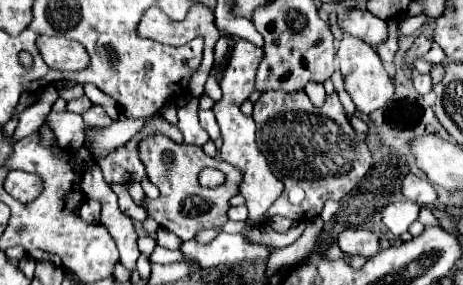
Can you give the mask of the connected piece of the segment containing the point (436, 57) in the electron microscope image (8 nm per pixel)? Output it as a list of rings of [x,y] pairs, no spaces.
[[[433,42],[430,51],[420,59],[423,61],[432,61],[432,63],[441,64],[445,60],[445,58],[446,55],[444,51],[437,43]]]

